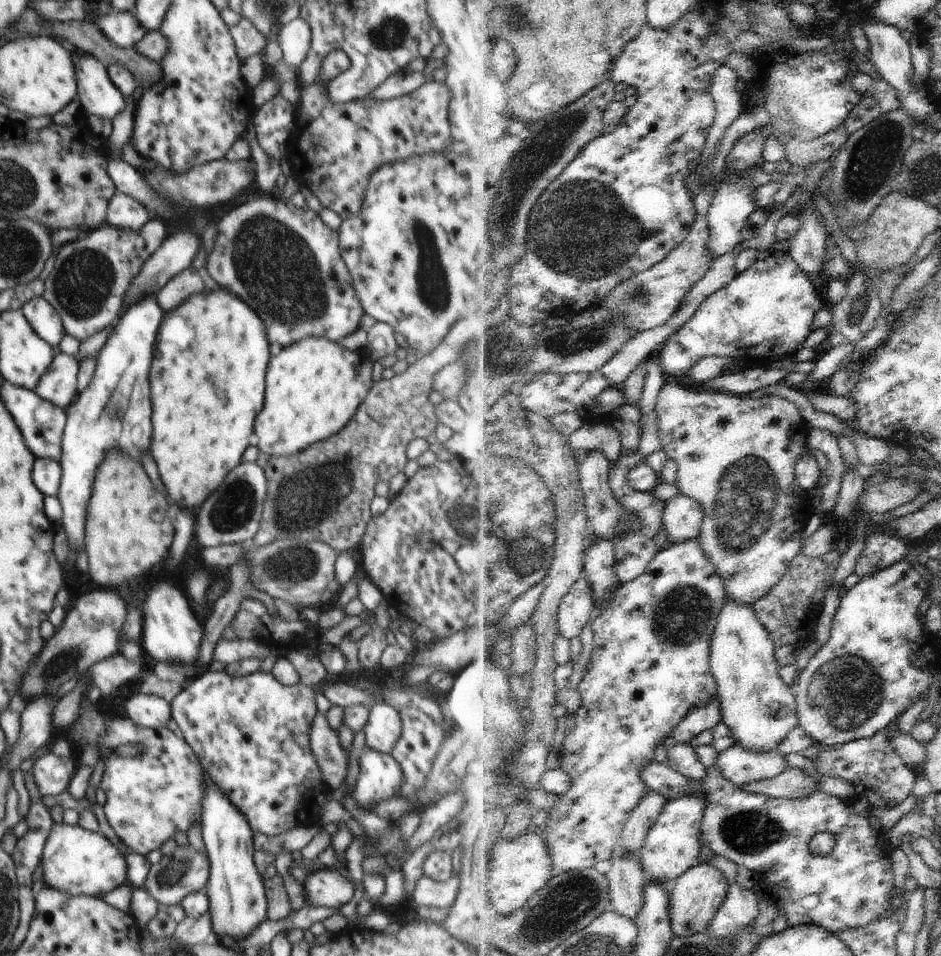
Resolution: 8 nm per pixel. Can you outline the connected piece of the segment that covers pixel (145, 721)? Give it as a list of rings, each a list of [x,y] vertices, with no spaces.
[[[138,693],[126,698],[122,708],[134,724],[144,728],[159,729],[167,726],[171,719],[171,704],[158,695]]]

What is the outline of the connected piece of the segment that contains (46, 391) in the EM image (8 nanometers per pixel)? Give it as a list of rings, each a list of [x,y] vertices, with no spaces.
[[[56,351],[50,368],[36,384],[36,394],[42,400],[66,410],[77,397],[79,362],[72,355]]]

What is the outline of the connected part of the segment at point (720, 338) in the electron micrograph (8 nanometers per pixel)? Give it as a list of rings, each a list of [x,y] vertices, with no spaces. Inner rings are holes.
[[[771,252],[768,258],[758,260],[752,268],[739,273],[738,278],[730,286],[709,296],[705,304],[694,314],[694,318],[666,342],[658,353],[665,378],[689,380],[694,366],[708,356],[734,356],[734,358],[742,356],[750,360],[750,367],[765,368],[769,368],[778,360],[791,358],[803,348],[804,342],[812,334],[818,312],[827,305],[818,299],[816,287],[817,284],[810,280],[810,276],[802,270],[790,252]]]

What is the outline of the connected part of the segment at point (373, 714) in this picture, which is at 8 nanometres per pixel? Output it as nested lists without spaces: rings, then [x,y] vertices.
[[[386,703],[371,706],[363,731],[366,747],[382,754],[392,754],[392,748],[402,732],[402,720],[397,708]]]

